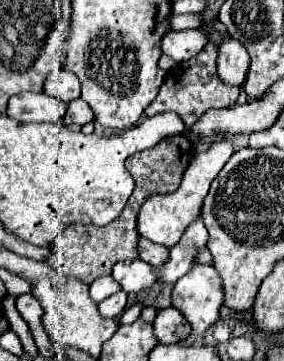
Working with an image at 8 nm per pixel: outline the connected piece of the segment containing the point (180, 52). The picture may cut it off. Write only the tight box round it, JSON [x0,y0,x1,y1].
[162,29,208,63]

